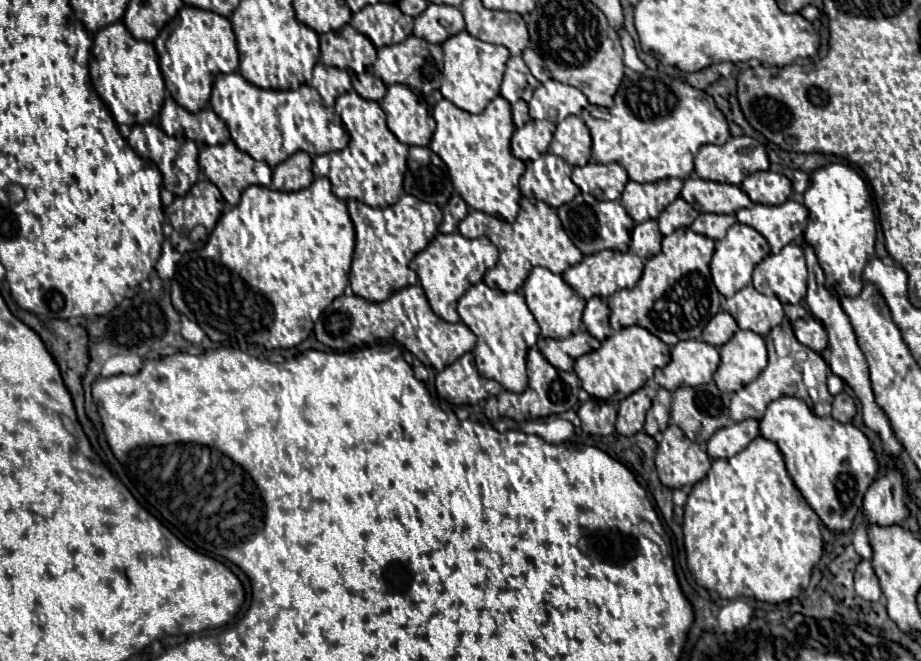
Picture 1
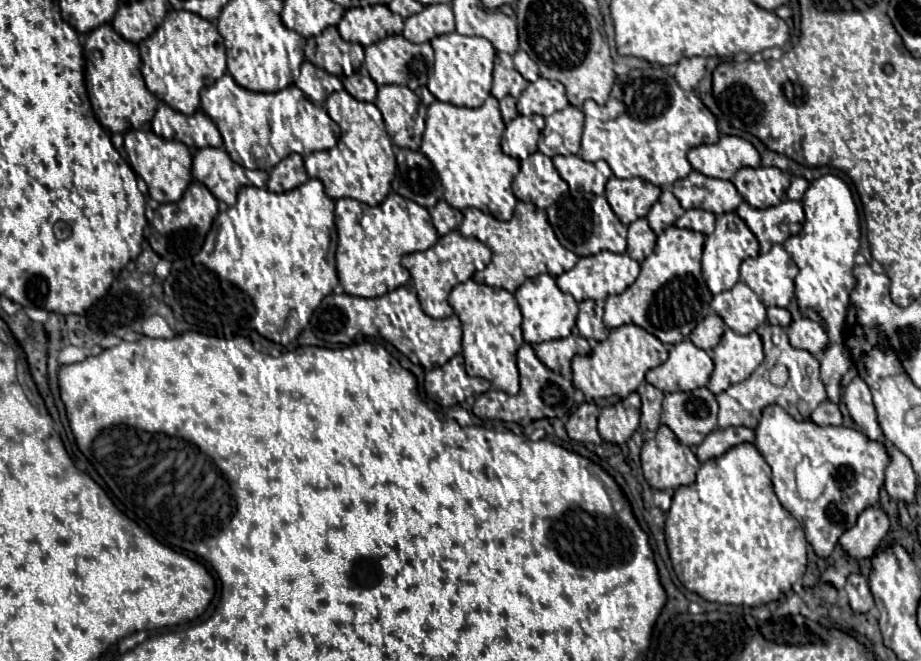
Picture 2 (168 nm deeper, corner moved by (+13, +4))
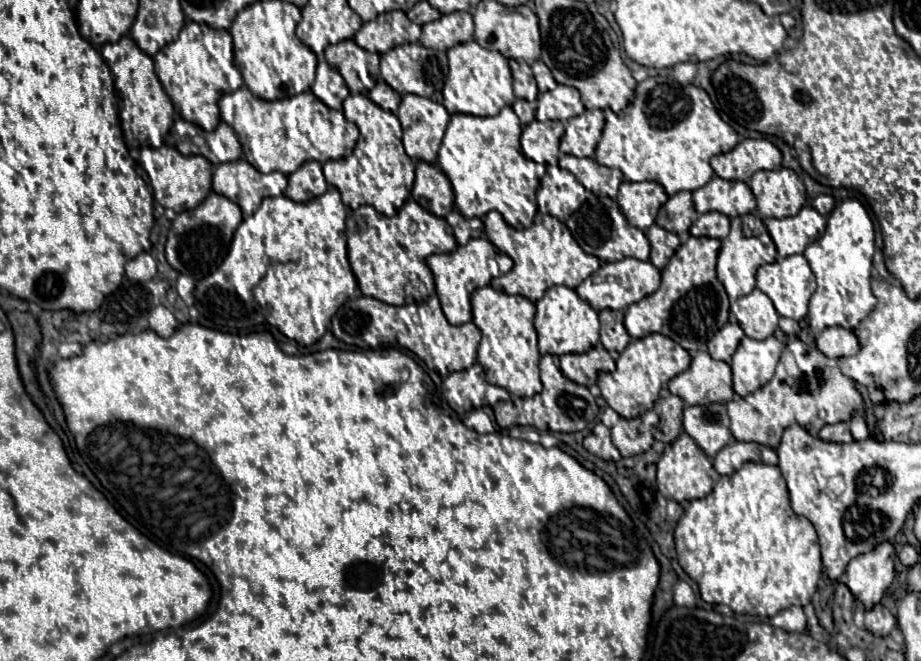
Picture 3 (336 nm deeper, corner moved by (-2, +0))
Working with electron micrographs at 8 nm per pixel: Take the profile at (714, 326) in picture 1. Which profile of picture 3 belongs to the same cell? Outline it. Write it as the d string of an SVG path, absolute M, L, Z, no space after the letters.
M725 324L711 340L709 340L709 354L715 360L731 364L731 356L737 350L741 338L745 332L739 328L739 324Z

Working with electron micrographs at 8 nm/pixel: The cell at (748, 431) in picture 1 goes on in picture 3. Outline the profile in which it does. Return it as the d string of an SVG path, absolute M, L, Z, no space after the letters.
M731 442L713 458L715 470L725 476L737 472L745 462L777 464L777 452L753 442Z

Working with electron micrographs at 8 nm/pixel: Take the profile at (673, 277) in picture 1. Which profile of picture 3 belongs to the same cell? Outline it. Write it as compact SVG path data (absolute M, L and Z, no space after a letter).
M689 238L675 252L663 270L661 286L655 294L631 304L625 310L625 328L631 338L645 338L659 332L689 352L705 348L707 340L727 324L729 300L723 284L715 276L715 264L721 242L715 238Z

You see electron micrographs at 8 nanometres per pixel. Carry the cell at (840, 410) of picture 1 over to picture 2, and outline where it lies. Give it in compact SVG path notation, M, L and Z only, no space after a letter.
M824 400L814 412L812 412L812 422L820 424L820 426L840 426L842 424L842 414L838 404L834 404L832 400Z

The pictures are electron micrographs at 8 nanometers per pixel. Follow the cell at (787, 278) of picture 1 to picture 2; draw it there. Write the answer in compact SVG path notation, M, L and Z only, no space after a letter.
M774 244L770 252L744 260L740 268L742 282L746 282L766 306L788 306L794 294L796 274L798 268L782 244Z

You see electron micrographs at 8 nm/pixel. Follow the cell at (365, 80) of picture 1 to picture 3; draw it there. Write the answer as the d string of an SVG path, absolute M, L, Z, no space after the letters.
M379 80L375 84L375 88L369 92L369 98L379 104L383 110L389 110L389 112L397 112L399 108L399 102L401 102L401 96L385 82L385 80Z

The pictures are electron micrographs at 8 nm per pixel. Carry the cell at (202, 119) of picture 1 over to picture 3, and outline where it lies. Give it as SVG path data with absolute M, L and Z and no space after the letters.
M177 116L172 133L177 138L177 150L185 156L205 156L213 164L235 162L241 158L241 144L235 138L235 132L227 128L227 124L219 124L213 132L205 132L183 118Z

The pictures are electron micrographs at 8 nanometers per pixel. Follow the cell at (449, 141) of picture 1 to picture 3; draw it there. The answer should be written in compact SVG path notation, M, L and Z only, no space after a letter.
M505 106L497 116L489 118L469 114L451 116L439 148L437 164L451 180L455 206L465 218L483 218L487 212L497 210L515 230L525 230L531 226L537 214L535 192L546 167L538 164L535 174L537 164L523 156L519 138L521 122L511 106Z

